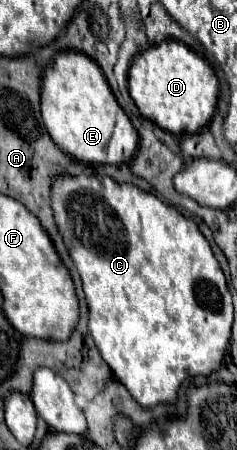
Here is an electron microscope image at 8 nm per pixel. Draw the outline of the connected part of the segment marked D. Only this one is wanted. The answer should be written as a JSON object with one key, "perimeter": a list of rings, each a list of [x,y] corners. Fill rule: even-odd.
{"perimeter":[[[163,41],[141,51],[129,69],[129,93],[147,119],[173,135],[201,131],[213,117],[219,97],[219,81],[213,67],[179,41]]]}

